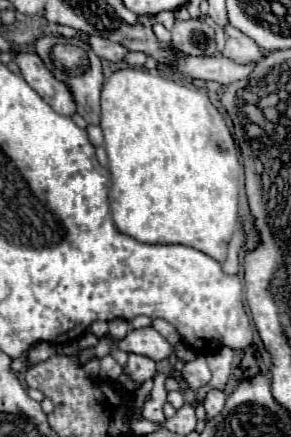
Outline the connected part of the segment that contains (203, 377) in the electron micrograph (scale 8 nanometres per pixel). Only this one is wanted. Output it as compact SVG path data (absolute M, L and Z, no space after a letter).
M198 355L192 361L188 361L182 369L182 377L186 379L186 383L192 391L198 391L200 387L204 387L212 377L210 369L208 369L208 363L206 363L206 357Z

